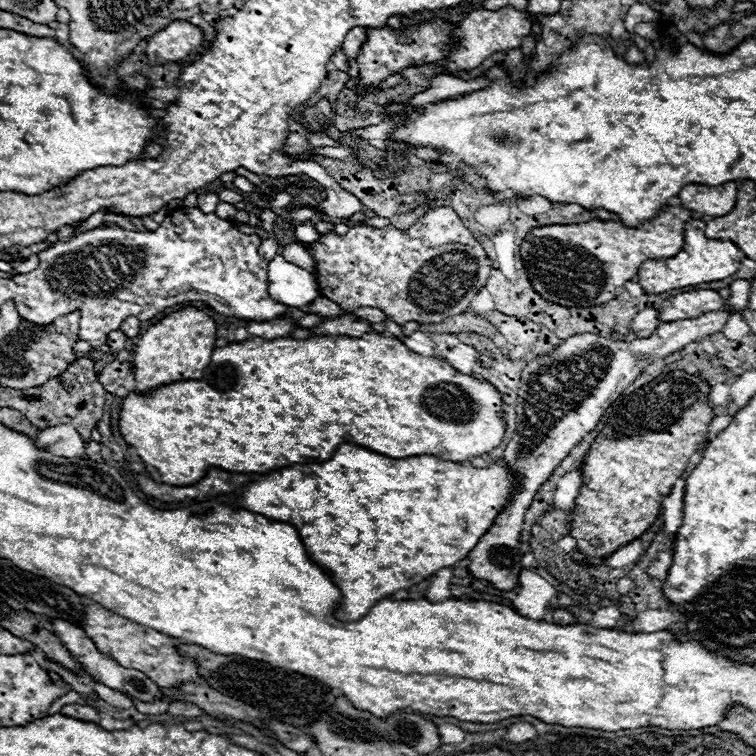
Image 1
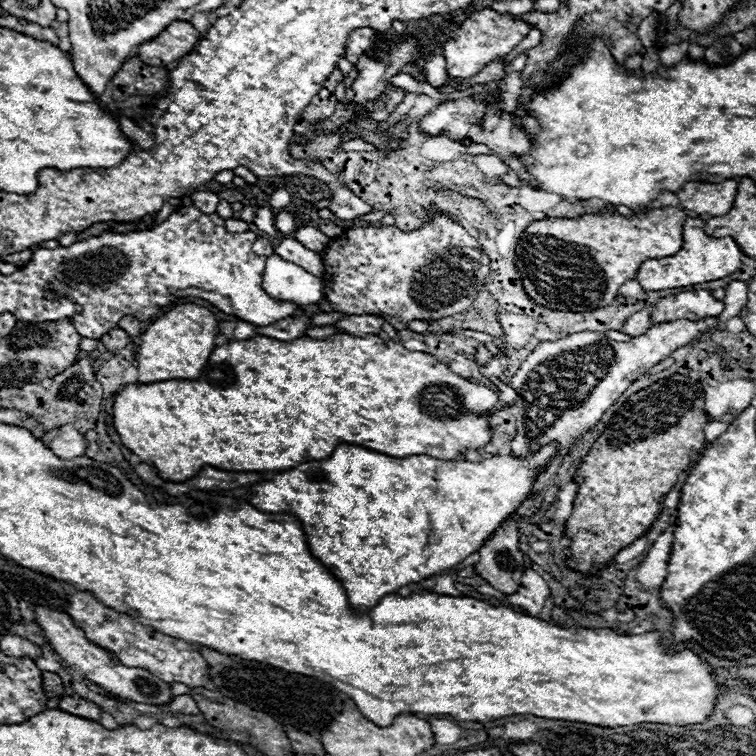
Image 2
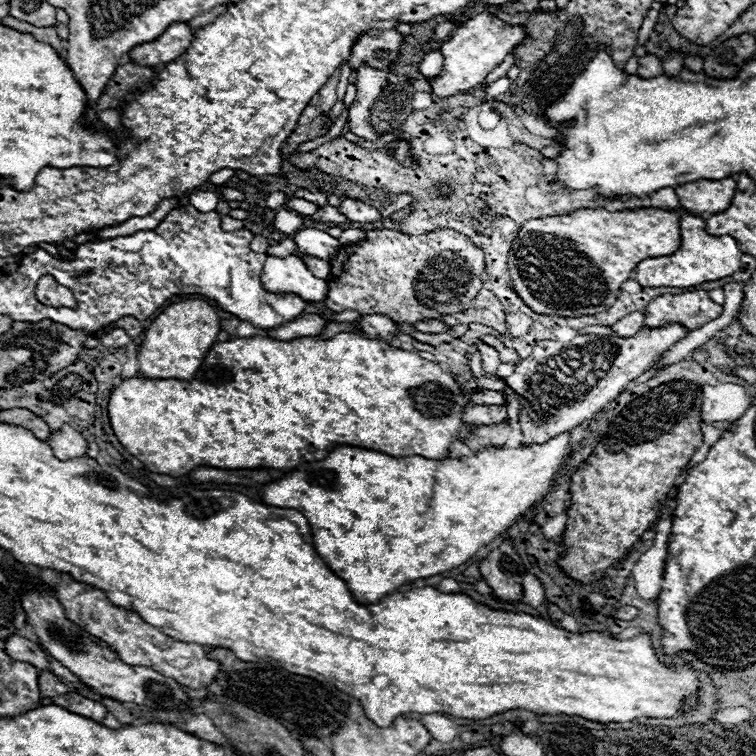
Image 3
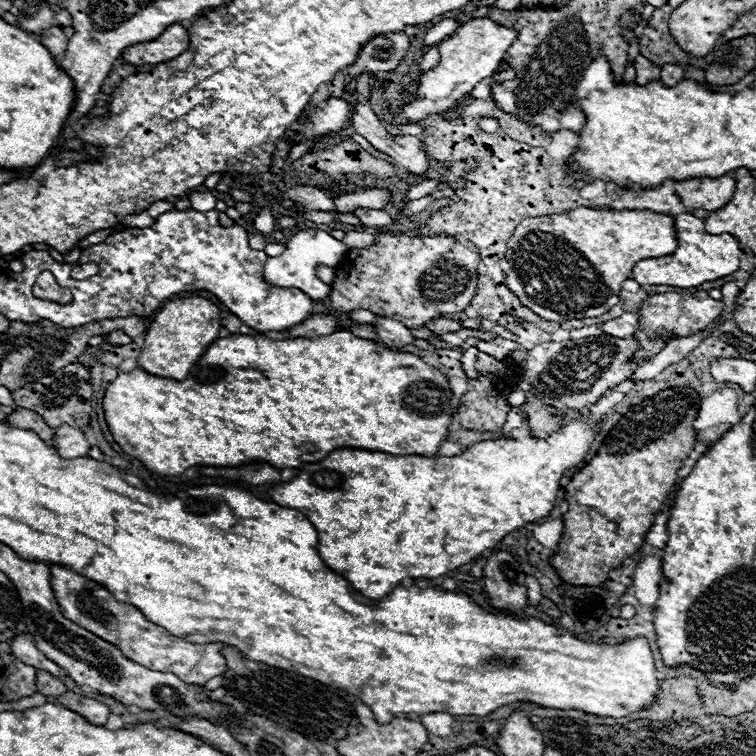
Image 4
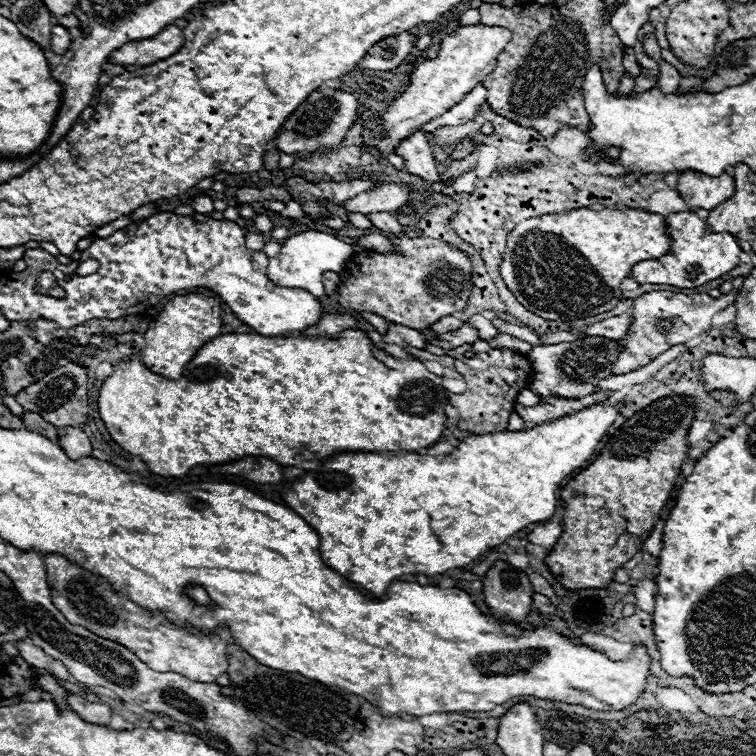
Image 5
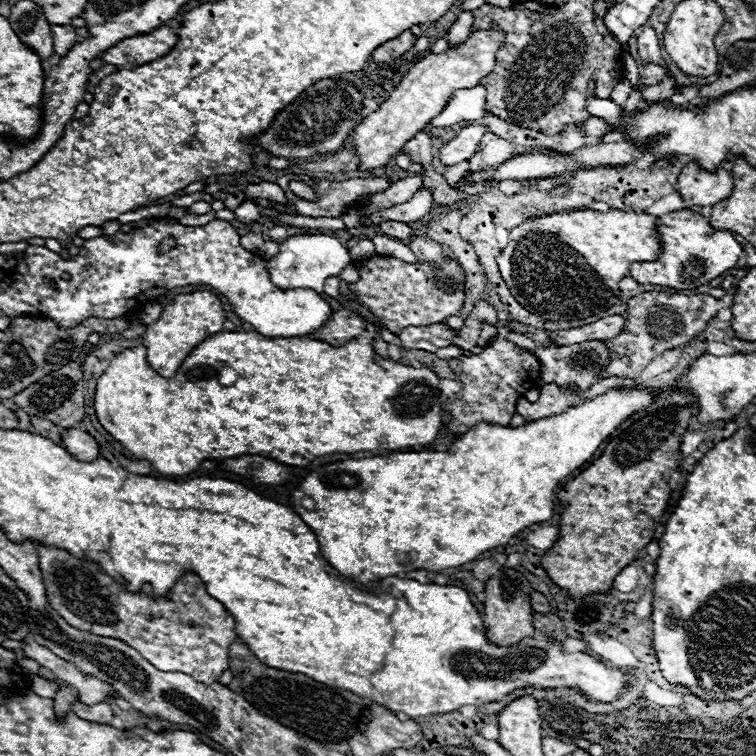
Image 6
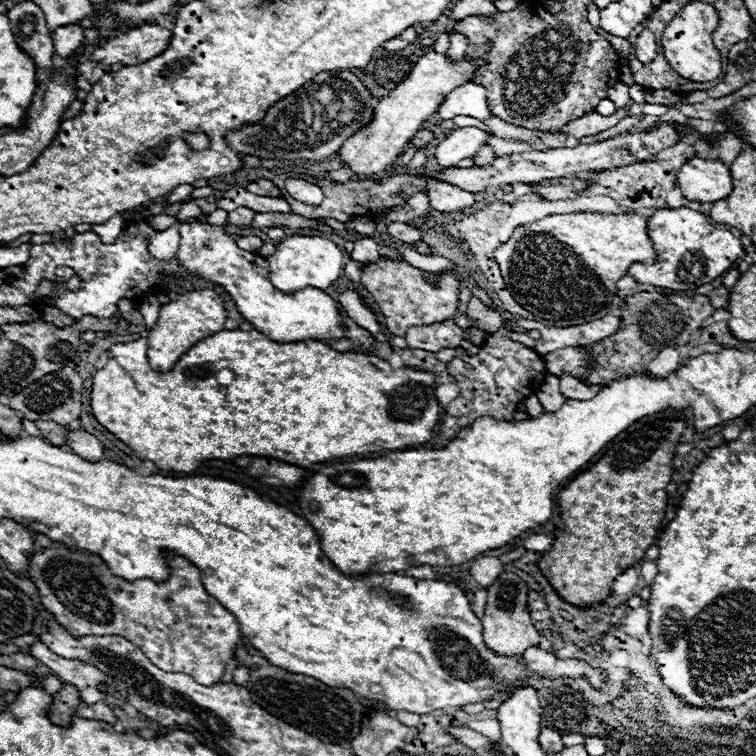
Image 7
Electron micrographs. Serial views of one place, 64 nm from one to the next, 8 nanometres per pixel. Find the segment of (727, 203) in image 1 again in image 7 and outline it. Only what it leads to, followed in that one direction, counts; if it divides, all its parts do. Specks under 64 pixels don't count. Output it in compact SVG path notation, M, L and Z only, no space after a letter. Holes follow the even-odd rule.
M690 158L676 174L684 198L698 202L716 202L732 192L730 168L714 158Z

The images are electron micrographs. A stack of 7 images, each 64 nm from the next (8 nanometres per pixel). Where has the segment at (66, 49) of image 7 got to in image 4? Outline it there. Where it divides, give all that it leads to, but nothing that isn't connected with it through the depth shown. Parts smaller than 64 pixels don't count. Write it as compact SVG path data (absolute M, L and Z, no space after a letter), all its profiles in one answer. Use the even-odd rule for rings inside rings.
M52 26L50 30L46 30L42 34L42 42L44 42L44 46L48 46L48 50L52 54L64 54L66 46L68 46L68 38L64 36L60 26Z

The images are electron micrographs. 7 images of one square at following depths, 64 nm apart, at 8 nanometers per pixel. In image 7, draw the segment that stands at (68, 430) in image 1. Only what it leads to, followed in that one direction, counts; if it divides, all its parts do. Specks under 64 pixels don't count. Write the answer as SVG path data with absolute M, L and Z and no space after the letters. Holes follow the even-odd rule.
M84 430L68 432L68 446L74 454L78 454L80 458L86 458L86 460L102 460L102 456L104 456L102 442Z

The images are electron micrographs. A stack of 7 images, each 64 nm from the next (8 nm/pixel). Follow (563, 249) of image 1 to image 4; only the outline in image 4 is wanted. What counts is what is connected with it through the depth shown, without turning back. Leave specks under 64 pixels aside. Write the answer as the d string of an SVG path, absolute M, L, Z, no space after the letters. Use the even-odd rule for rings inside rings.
M576 208L564 214L538 216L522 220L508 240L506 262L508 272L504 274L508 288L518 296L518 300L530 308L534 314L552 322L592 318L608 312L620 302L622 282L632 278L632 268L636 262L646 258L668 256L676 250L674 218L658 214L652 210L594 210Z

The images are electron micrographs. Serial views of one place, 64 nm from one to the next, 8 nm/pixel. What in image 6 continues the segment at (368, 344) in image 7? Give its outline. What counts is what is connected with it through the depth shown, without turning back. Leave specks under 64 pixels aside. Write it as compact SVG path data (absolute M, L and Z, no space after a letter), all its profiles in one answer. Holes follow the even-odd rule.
M342 308L338 312L334 312L332 322L328 322L322 330L314 332L312 338L318 338L318 340L324 340L324 342L338 346L338 344L346 344L352 338L360 336L364 330L366 330L364 322L354 312Z

